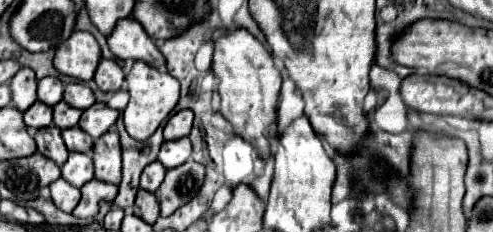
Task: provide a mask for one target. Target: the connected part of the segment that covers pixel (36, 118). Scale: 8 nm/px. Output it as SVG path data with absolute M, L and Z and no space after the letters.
M35 102L25 114L25 124L31 128L31 130L39 130L39 128L47 128L51 122L53 122L53 110L51 106L45 106L41 102Z

